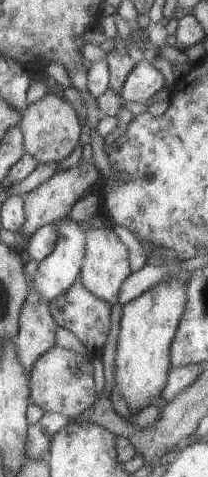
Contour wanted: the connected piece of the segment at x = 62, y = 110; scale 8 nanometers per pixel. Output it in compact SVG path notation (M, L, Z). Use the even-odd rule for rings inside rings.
M50 90L39 98L39 101L25 107L20 126L24 135L25 151L29 155L33 155L39 164L59 162L65 157L69 157L77 147L79 135L83 130L73 105Z

